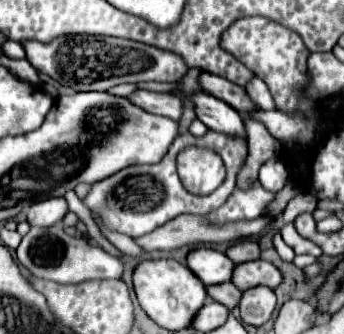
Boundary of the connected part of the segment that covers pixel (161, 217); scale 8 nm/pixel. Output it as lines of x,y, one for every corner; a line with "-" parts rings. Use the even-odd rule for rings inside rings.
208,131
200,139
190,133
182,133
172,143
172,147
166,153
166,159
162,163
132,165
98,183
92,183
88,195
86,195
86,199
82,199
82,203
100,217
100,221
106,225
106,229
118,231
118,233
124,233
124,235
136,239
136,237
142,237
142,235
154,231
156,227
164,225
166,221
170,221
182,213
204,215
204,211
214,211
214,207
220,207
226,201
226,197
230,195
230,191
234,189
236,175
246,159
246,155
248,155
248,147
242,143
242,139
226,139
226,135
218,135
216,131
-
186,147
206,147
206,149
216,151
222,157
222,161
226,165
226,179
222,181
222,185
216,191
212,191
208,195
194,195
182,187
178,171
174,171
174,169
176,169
178,153

